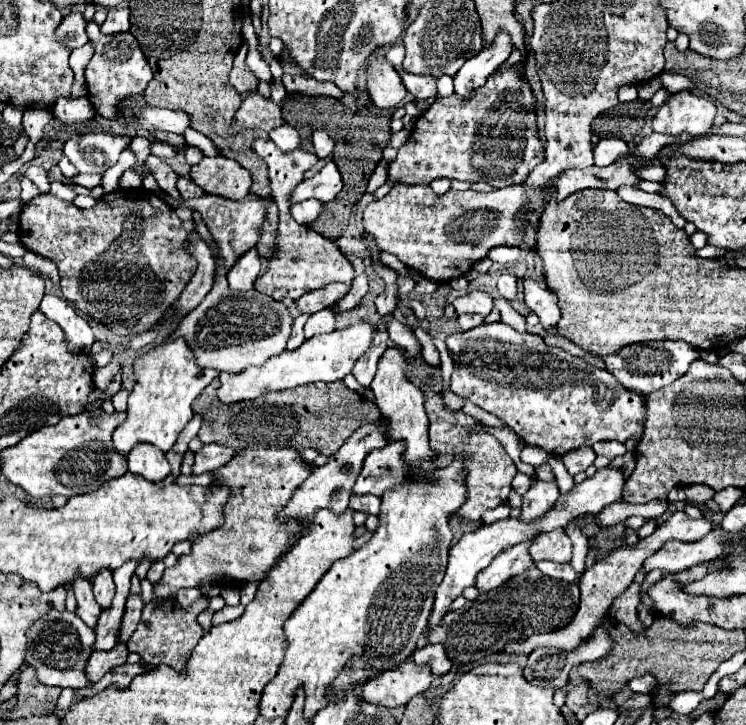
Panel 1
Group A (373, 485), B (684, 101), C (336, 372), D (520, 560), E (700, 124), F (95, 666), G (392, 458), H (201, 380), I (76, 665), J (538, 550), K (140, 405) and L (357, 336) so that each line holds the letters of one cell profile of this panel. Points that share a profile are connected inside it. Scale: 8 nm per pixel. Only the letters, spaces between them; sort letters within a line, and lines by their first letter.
A G
B E
C L
D
F
H K
I
J

